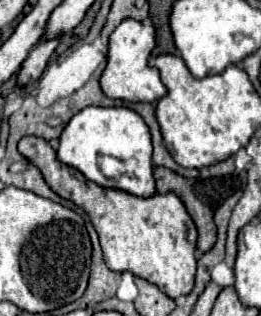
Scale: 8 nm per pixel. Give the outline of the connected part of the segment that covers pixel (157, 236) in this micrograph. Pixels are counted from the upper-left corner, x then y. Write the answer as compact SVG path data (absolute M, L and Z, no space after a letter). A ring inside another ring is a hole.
M37 136L21 138L19 152L41 170L45 182L51 186L53 192L57 192L65 200L71 200L87 212L99 234L103 258L109 270L131 272L155 284L173 300L193 290L197 262L197 228L191 216L187 214L183 202L175 194L155 194L151 198L137 198L121 190L101 188L95 182L87 180L79 170L63 166L57 160L57 152L51 148L51 144Z

